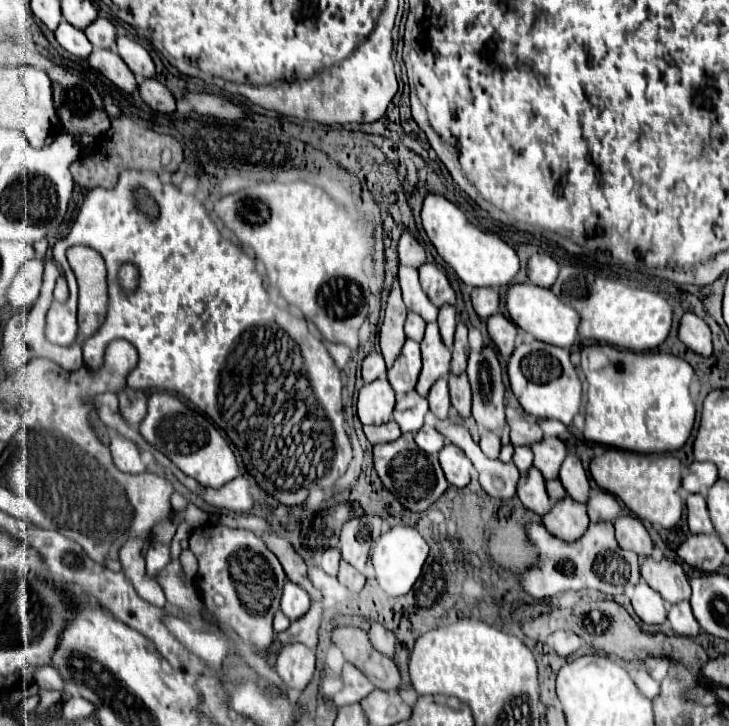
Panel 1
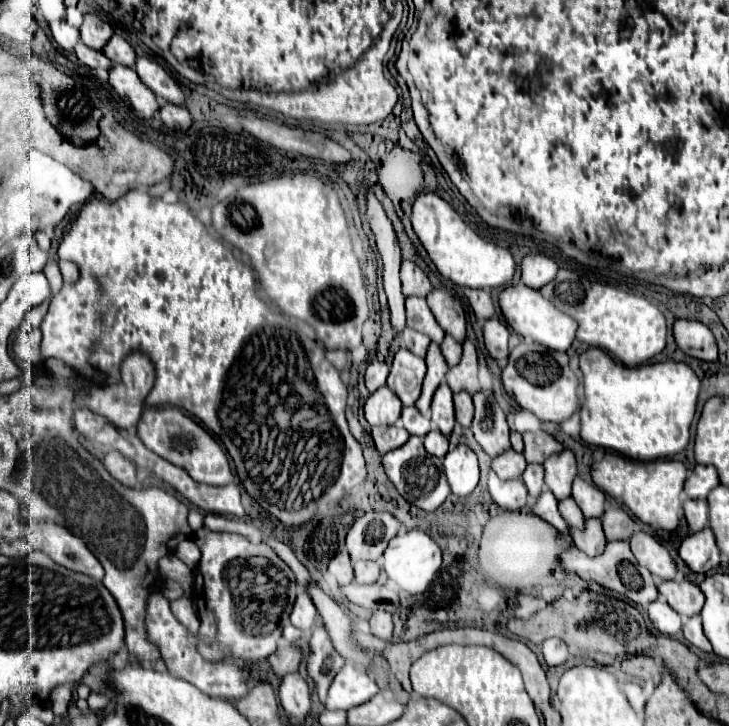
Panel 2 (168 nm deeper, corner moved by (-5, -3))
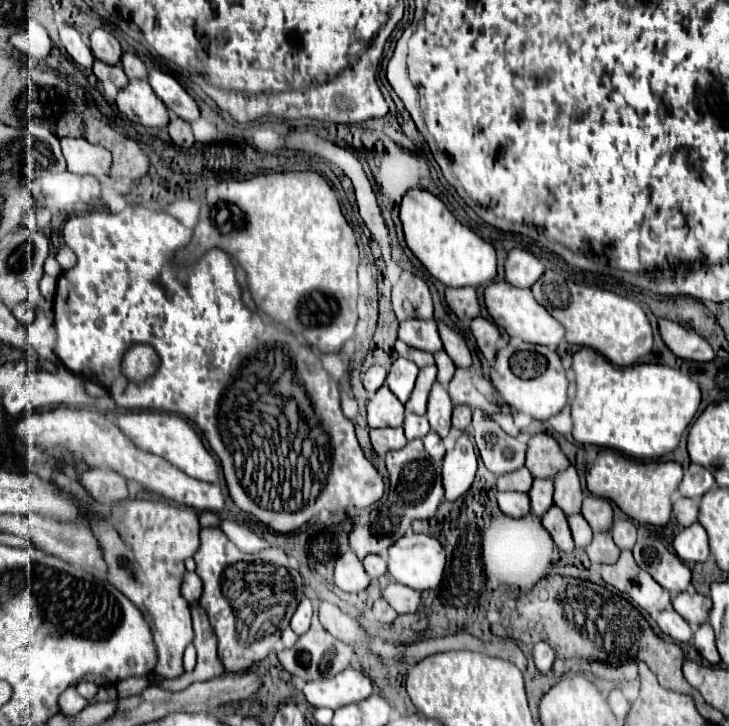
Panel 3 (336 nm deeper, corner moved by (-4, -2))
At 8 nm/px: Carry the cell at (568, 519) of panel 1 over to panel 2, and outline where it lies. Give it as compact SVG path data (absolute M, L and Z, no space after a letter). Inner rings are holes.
M587 519L585 531L571 529L571 535L573 535L575 547L589 557L597 557L605 551L607 539L605 539L605 533L603 533L603 527L601 527L599 519Z

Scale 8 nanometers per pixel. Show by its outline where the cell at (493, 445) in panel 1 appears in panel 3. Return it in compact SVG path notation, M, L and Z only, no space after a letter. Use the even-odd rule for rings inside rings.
M522 466L514 472L506 472L506 476L498 476L498 490L516 490L516 492L528 492L532 486L530 472Z

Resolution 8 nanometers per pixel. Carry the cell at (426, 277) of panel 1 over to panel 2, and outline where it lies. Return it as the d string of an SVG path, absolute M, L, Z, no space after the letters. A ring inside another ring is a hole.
M433 289L433 293L429 293L427 297L427 303L433 317L441 325L441 329L447 335L451 335L455 341L463 343L465 341L465 315L459 301L443 289Z

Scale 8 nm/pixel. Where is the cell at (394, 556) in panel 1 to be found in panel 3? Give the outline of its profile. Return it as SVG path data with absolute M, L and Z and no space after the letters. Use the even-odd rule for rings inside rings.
M406 534L388 548L388 572L392 574L392 578L418 592L436 588L442 580L444 566L446 566L444 548L436 538L426 534Z

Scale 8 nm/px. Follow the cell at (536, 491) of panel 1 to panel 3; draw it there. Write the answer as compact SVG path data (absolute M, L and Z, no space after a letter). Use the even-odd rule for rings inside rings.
M556 504L550 506L550 508L542 514L542 524L544 524L544 528L550 532L550 536L554 538L556 546L558 546L562 552L572 552L572 550L574 550L574 540L572 540L570 528L568 528L566 516L564 516L564 512L562 512Z

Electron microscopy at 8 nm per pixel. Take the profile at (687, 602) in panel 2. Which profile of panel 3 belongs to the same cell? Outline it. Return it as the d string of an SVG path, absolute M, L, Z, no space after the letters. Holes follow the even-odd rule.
M678 592L672 598L672 608L692 626L700 626L708 620L708 610L712 608L712 602L708 596L698 592Z

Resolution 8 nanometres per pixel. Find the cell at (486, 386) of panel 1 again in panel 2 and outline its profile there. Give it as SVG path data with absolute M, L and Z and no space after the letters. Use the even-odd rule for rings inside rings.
M483 389L473 397L475 403L475 419L471 431L477 443L489 457L497 457L503 451L511 449L509 427L505 421L505 411L495 401L493 391Z

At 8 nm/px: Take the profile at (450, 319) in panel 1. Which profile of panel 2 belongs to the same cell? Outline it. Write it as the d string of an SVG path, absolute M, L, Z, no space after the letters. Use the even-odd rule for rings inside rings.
M445 337L443 343L441 343L441 355L445 357L447 365L453 367L459 363L459 357L461 357L461 345L453 339L453 337Z

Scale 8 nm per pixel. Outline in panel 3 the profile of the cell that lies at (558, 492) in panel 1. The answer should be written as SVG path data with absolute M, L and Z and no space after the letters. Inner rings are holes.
M580 514L568 516L568 524L570 524L570 530L572 530L576 546L584 548L592 540L592 528L586 524L586 520Z

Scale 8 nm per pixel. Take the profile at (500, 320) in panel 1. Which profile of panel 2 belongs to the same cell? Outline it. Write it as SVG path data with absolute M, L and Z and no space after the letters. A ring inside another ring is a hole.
M497 317L487 319L483 325L483 339L485 339L485 347L489 355L497 361L499 367L505 367L509 357L509 349L507 349L509 329Z

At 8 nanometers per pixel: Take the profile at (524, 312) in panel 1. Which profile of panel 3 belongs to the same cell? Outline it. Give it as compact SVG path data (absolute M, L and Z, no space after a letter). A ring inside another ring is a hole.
M492 282L484 292L484 302L486 302L486 308L488 308L490 316L494 318L494 322L498 326L502 326L508 332L508 336L518 336L524 342L542 344L542 346L548 346L554 350L564 340L566 330L562 328L562 324L558 324L558 320L554 320L554 316L550 316L550 312L546 312L546 308L542 308L542 304L538 304L534 300L530 290L516 288L508 282Z

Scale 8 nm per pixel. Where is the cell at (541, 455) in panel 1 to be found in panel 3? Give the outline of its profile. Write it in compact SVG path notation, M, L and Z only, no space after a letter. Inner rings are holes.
M570 464L566 472L558 472L558 476L554 476L554 504L560 506L564 514L574 514L580 512L582 498L582 484L578 480L576 468Z

